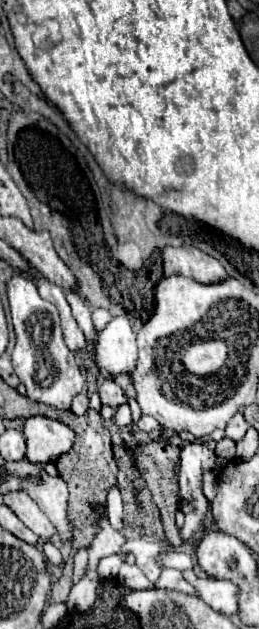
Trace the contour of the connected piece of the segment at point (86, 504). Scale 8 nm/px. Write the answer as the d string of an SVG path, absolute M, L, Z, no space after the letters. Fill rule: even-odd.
M89 408L83 416L75 416L71 410L57 410L57 420L65 422L75 432L73 448L69 450L69 454L63 454L61 458L57 458L57 464L55 464L59 470L59 476L69 486L69 518L73 518L73 550L71 550L69 560L65 562L61 578L51 588L49 602L65 602L67 600L69 590L73 586L73 582L71 582L73 556L81 546L91 544L91 540L99 528L97 526L99 516L105 514L105 508L103 508L105 494L113 484L117 484L117 462L115 462L113 450L111 450L111 434L103 426L99 412Z

